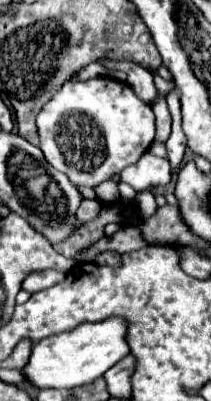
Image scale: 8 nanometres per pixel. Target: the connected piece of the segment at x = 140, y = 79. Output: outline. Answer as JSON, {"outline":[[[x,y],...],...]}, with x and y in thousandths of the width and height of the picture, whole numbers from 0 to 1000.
{"outline":[[[488,150],[479,160],[498,160],[526,175],[583,175],[611,190],[621,224],[659,239],[668,254],[687,254],[706,264],[725,264],[744,254],[754,229],[744,229],[735,209],[725,209],[725,190],[716,190],[706,175],[687,175],[668,165],[640,165],[640,160],[611,160],[611,155],[498,155]]]}

